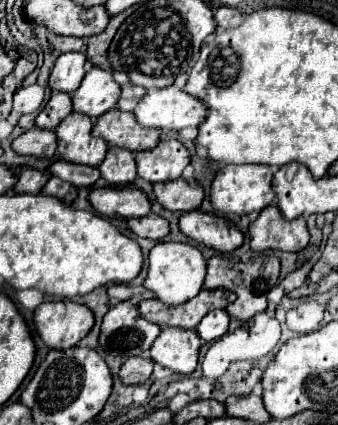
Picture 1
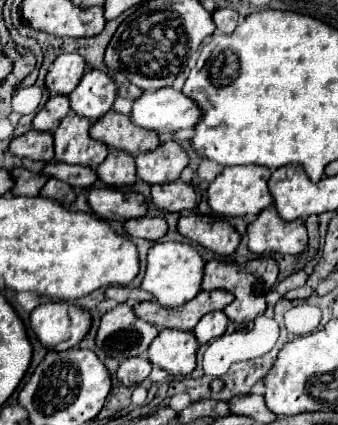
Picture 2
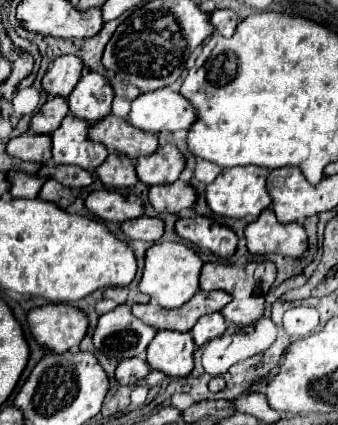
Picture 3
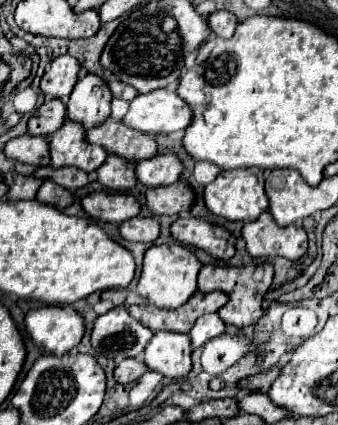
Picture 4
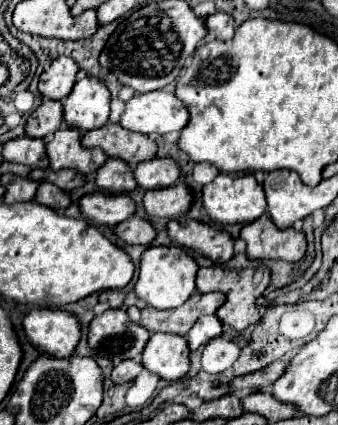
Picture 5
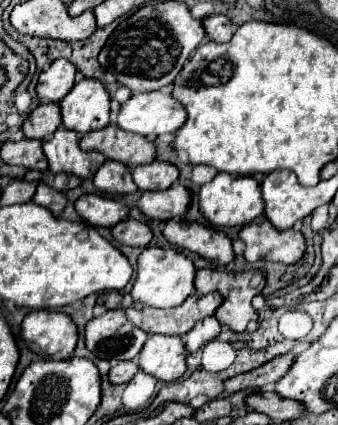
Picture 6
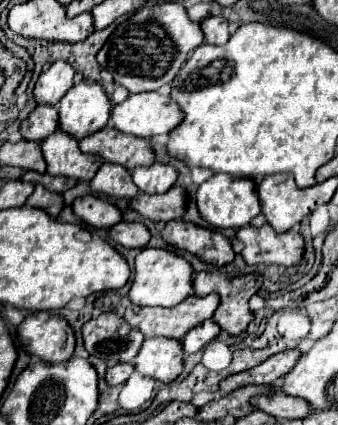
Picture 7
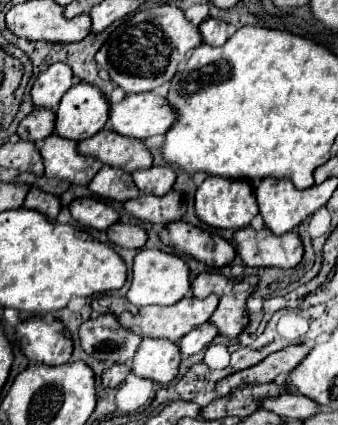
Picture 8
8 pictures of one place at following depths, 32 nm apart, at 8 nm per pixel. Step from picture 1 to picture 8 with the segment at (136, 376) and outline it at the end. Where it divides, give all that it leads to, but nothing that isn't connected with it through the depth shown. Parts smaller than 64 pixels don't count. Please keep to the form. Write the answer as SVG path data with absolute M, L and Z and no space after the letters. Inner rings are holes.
M114 364L114 366L110 366L110 368L106 368L104 372L102 372L102 376L100 376L100 380L102 380L102 386L112 386L112 388L116 388L116 386L120 386L122 382L124 382L124 378L130 374L130 368L126 366L126 364Z

